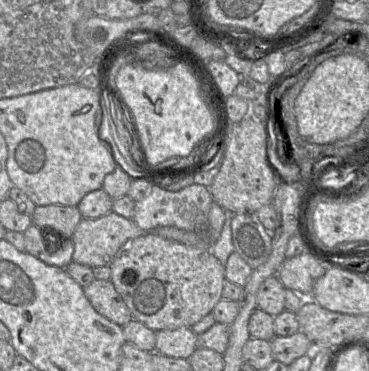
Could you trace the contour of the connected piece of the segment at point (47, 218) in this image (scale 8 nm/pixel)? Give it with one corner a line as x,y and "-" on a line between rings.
66,205
36,206
31,217
33,224
47,228
47,234
55,239
72,238
83,218
77,206

